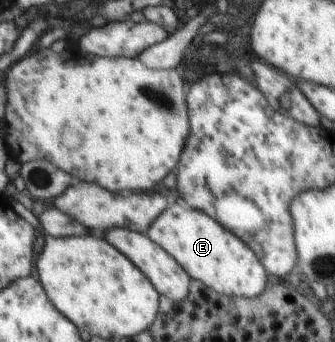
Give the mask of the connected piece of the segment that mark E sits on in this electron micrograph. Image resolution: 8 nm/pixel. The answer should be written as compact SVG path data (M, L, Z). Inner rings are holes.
M180 199L175 201L179 203L169 202L147 228L149 239L168 251L192 279L211 290L229 297L257 297L267 285L267 273L253 250L206 213L193 209Z

